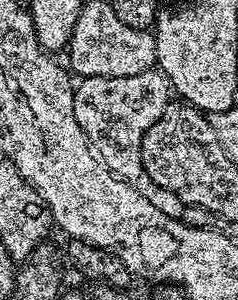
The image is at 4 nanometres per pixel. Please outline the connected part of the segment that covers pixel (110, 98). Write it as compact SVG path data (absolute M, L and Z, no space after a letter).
M150 69L141 75L85 77L74 86L74 90L73 115L77 115L77 124L81 126L81 131L85 131L85 139L94 149L95 156L110 173L141 191L141 195L145 195L157 211L182 218L185 206L181 199L177 199L173 191L165 191L165 187L157 187L157 183L149 179L141 159L145 131L160 121L169 104L169 82L162 72Z

